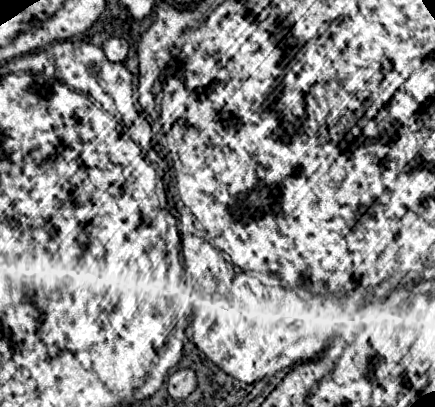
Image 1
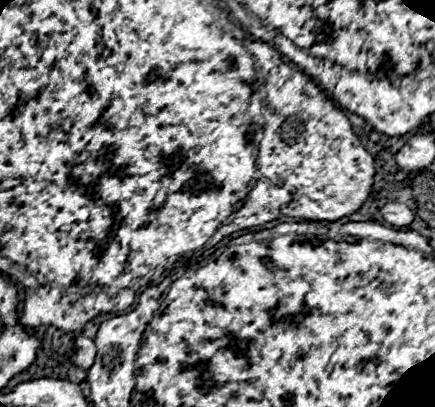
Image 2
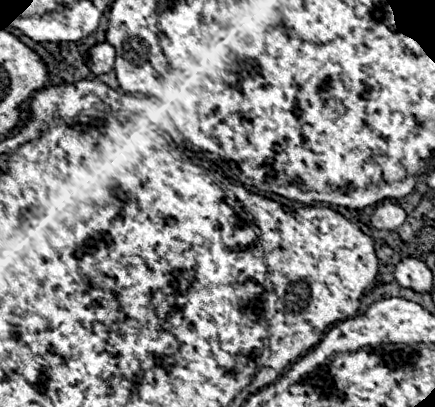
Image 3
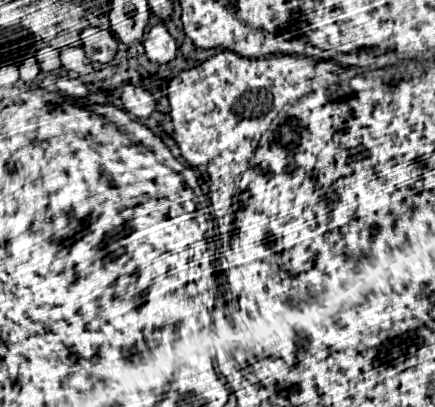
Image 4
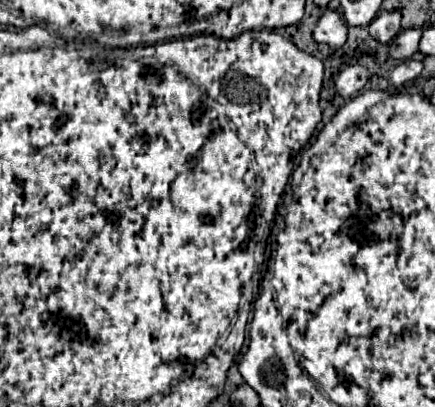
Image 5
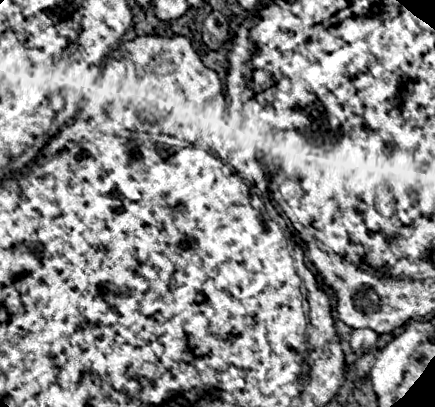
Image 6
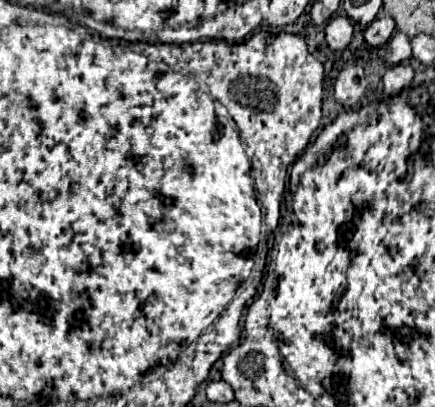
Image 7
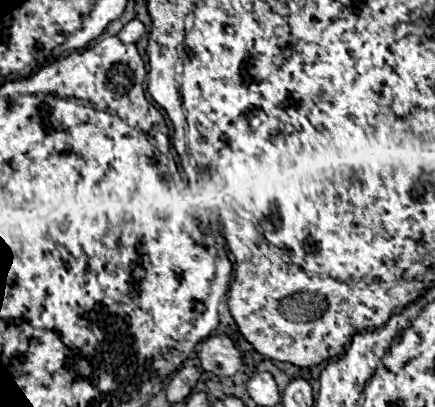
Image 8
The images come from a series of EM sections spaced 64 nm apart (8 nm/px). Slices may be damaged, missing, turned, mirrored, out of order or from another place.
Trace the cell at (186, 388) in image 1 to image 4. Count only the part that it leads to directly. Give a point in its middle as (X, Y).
(137, 103)

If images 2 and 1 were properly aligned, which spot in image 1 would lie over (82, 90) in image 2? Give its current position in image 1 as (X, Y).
(374, 131)

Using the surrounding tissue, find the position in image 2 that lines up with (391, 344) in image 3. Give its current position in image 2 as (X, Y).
(389, 75)

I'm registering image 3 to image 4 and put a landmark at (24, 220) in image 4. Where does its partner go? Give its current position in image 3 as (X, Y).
(368, 71)

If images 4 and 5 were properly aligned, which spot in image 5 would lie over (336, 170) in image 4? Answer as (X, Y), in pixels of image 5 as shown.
(150, 155)

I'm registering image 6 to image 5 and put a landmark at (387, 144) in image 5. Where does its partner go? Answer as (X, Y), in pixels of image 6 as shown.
(283, 50)

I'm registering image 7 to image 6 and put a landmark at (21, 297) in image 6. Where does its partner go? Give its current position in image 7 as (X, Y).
(9, 118)

